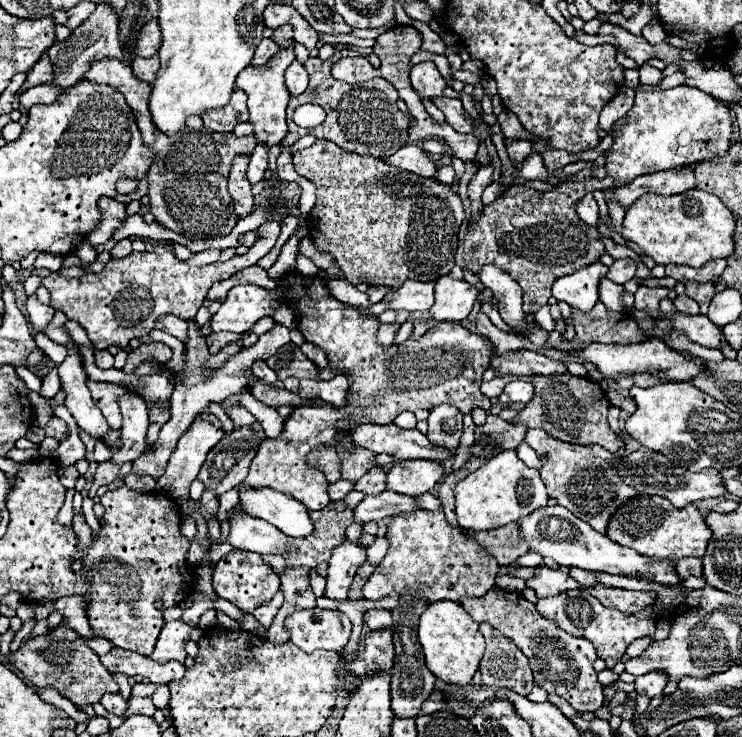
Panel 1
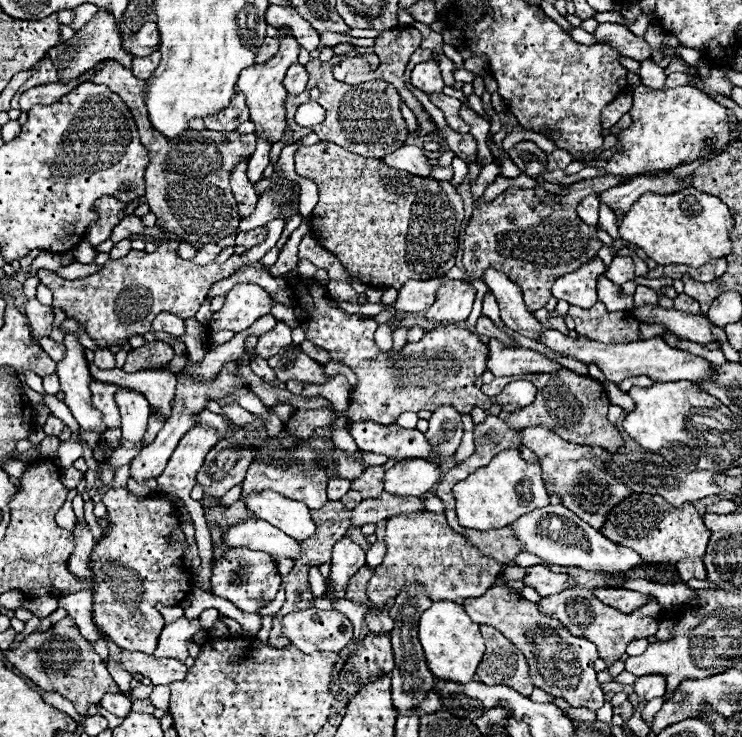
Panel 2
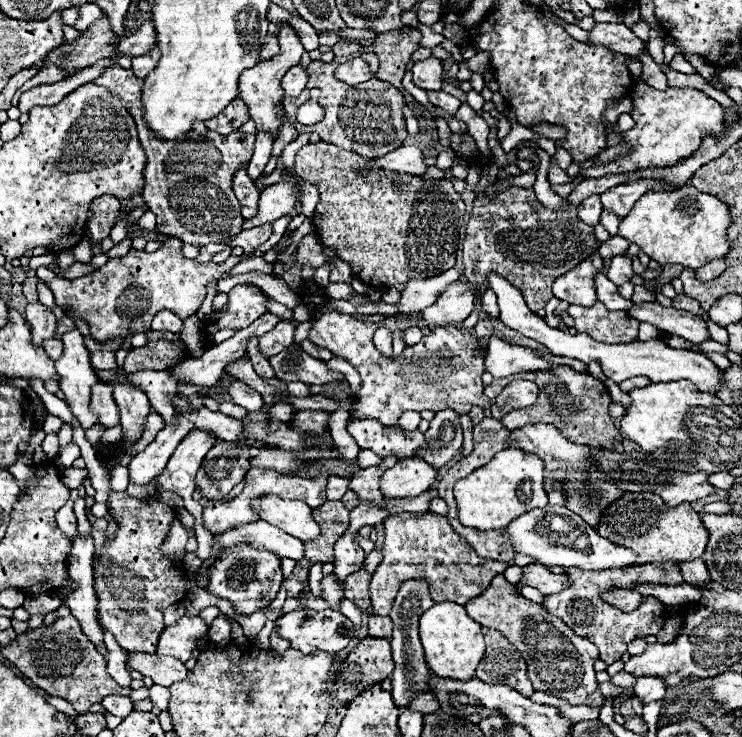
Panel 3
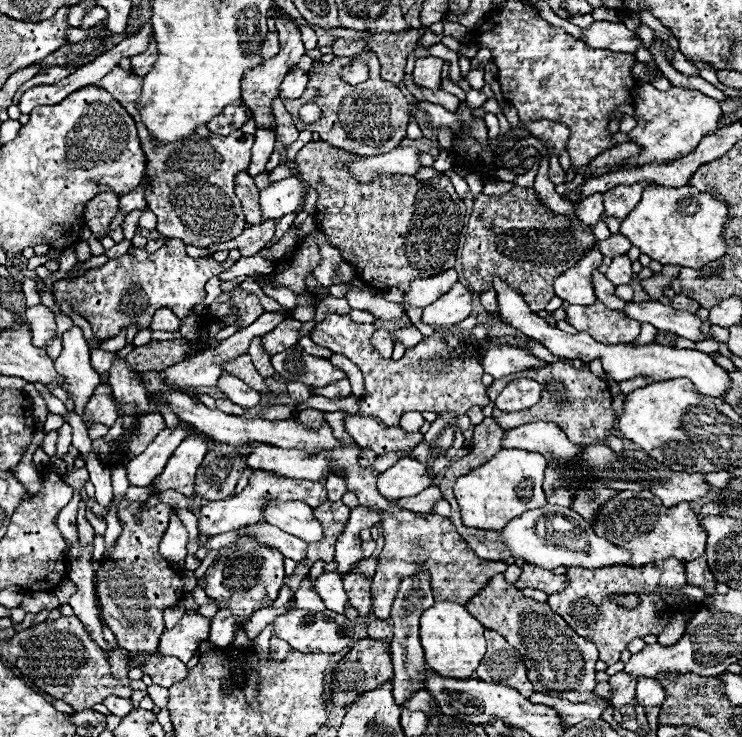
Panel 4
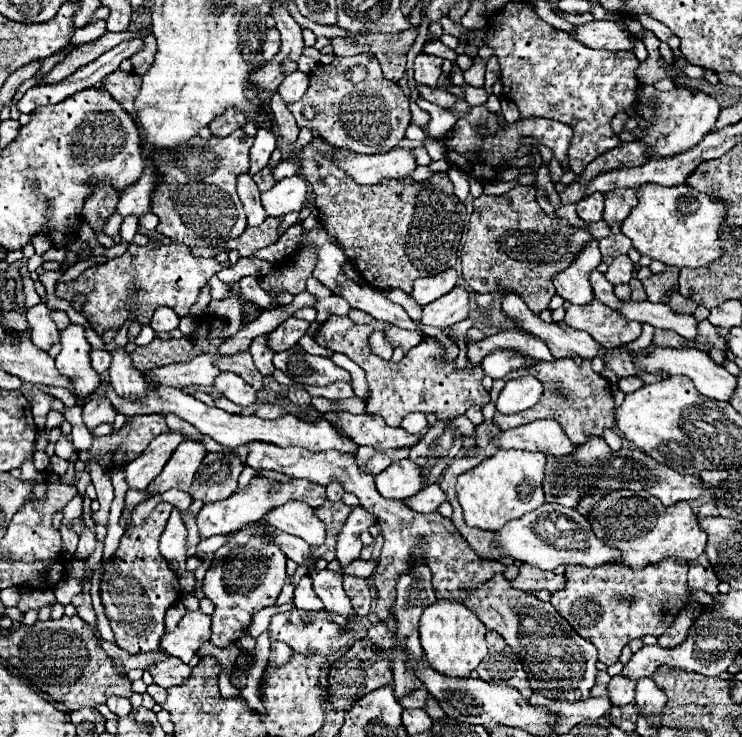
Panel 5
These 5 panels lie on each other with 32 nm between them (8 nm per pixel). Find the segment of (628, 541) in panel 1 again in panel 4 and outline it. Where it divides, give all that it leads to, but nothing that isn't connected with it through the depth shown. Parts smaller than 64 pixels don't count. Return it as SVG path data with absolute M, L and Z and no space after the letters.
M622 490L612 498L612 502L606 502L596 518L594 532L598 536L604 536L612 544L620 544L622 548L628 548L632 552L632 564L630 566L644 566L648 562L658 560L696 560L704 554L706 548L706 530L700 526L698 514L690 508L688 502L678 504L676 508L666 508L658 496L652 496L650 492L632 492Z

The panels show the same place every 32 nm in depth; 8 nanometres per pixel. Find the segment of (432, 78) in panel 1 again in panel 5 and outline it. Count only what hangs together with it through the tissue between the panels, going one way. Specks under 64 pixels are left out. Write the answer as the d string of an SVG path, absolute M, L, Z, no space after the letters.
M430 54L416 56L416 60L414 60L414 80L418 84L436 88L440 74L442 74L442 58L436 58L436 56L430 56Z

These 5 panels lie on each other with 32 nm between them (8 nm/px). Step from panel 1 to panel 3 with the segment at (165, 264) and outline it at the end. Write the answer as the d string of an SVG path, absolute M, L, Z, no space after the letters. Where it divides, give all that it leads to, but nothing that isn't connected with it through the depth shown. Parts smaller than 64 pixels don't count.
M283 216L272 222L272 235L260 244L252 254L244 256L230 256L224 264L206 262L198 264L182 256L182 242L178 238L170 238L162 242L162 246L148 254L144 250L130 250L122 258L110 258L102 268L96 272L76 278L64 280L56 276L48 268L38 268L36 276L54 292L54 304L64 306L68 316L84 320L90 328L90 336L98 344L106 344L116 338L126 338L128 334L140 334L150 330L150 322L160 310L170 310L184 320L184 316L194 316L206 298L208 284L214 280L224 278L236 264L250 258L260 258L271 250L283 237L292 217Z

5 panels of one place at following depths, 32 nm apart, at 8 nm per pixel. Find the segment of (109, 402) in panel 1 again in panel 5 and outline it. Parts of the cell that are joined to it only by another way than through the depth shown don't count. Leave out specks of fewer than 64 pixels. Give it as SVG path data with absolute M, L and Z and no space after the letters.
M100 396L100 398L94 398L94 400L90 400L83 406L82 418L84 424L90 430L94 430L100 424L112 424L114 418L116 418L116 414L118 412L110 404L110 400L104 398L104 396Z

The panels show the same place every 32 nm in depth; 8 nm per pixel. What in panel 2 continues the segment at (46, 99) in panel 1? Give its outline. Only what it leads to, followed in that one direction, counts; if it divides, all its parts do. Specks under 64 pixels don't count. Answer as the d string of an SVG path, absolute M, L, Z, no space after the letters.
M84 72L80 78L76 78L72 84L42 84L42 86L34 86L30 90L26 90L20 96L20 110L28 112L34 104L54 104L56 100L60 100L60 96L68 94L72 88L76 88L76 84L82 84L84 80L90 78L90 72Z

